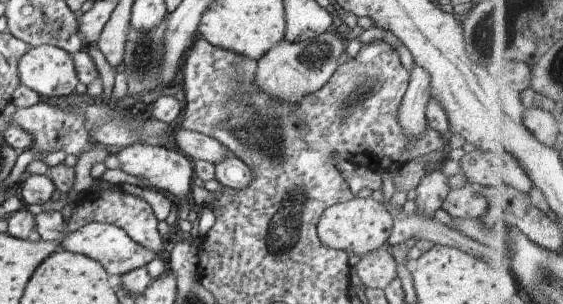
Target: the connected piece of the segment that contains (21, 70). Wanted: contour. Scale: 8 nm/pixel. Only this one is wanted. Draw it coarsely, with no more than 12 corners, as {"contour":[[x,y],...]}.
{"contour":[[49,44],[18,60],[21,84],[45,100],[79,83],[72,55]]}

